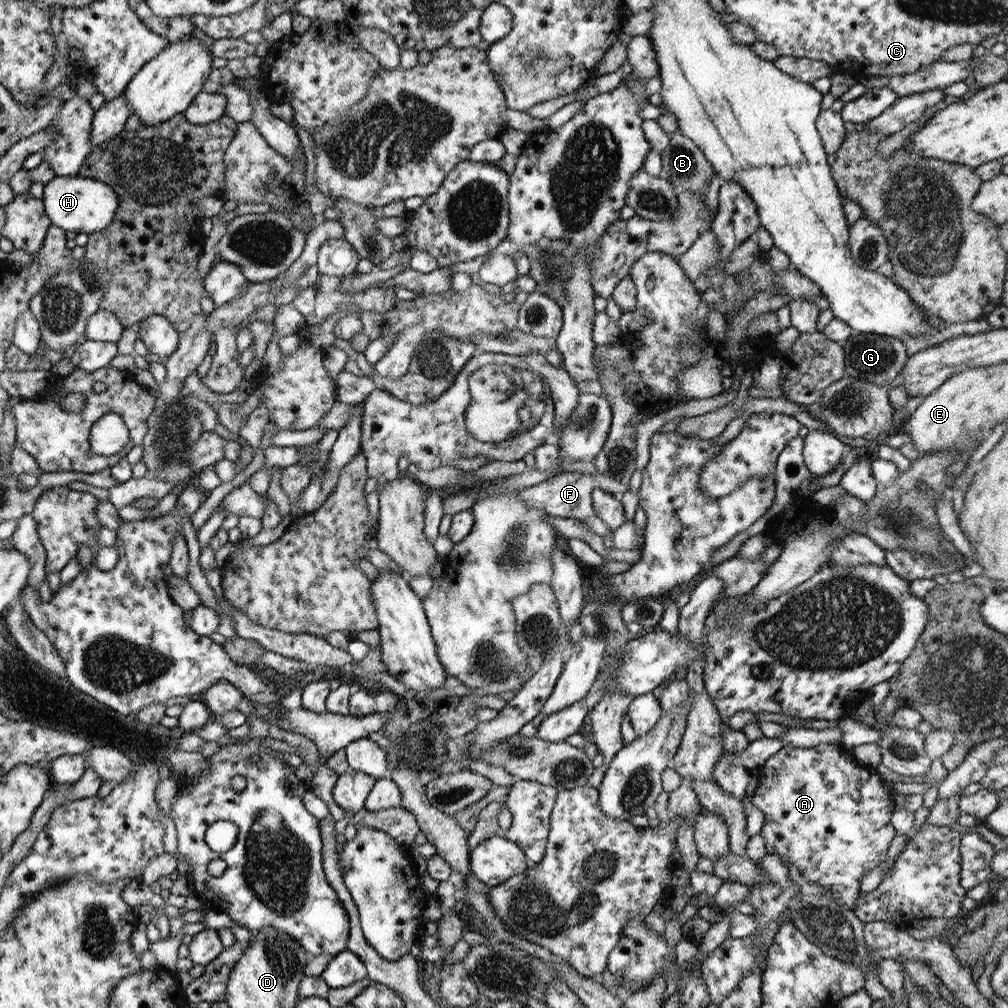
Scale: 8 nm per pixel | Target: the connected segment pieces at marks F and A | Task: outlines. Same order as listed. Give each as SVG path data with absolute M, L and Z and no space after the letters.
M563 472L560 474L548 477L543 482L531 486L531 488L520 490L516 492L516 498L519 502L523 502L527 508L537 508L543 510L545 514L559 518L577 518L587 522L592 532L598 534L600 537L607 535L612 536L605 523L595 515L593 507L591 506L591 494L597 487L594 477L589 474L574 472Z
M821 743L813 748L794 748L791 745L785 745L776 754L773 754L762 766L757 768L758 785L755 792L750 796L750 801L755 807L761 809L763 813L764 826L761 828L760 834L765 841L765 850L769 854L779 856L787 856L789 862L797 868L799 874L815 886L821 886L825 892L829 890L833 900L844 910L853 910L855 908L855 900L859 896L859 880L865 872L873 870L880 862L886 858L887 848L896 832L890 824L890 816L893 810L891 803L892 793L887 793L881 785L882 780L869 766L860 765L854 761L848 753L839 749L836 744Z

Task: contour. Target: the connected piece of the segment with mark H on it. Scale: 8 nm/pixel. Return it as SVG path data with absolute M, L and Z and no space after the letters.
M79 175L54 176L44 186L41 186L41 200L50 225L62 228L65 232L83 233L87 236L103 231L103 228L113 220L117 206L119 206L115 192L111 192L107 184Z

